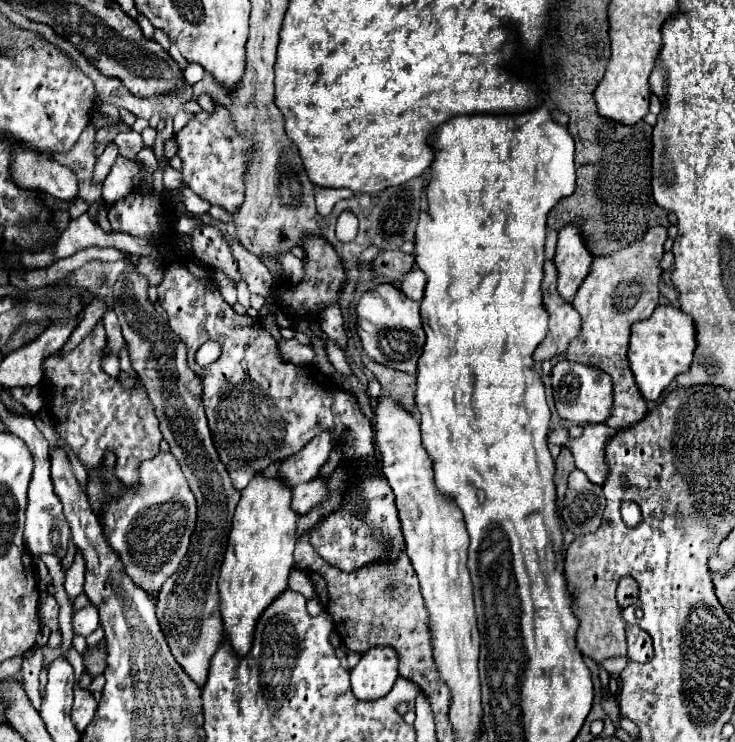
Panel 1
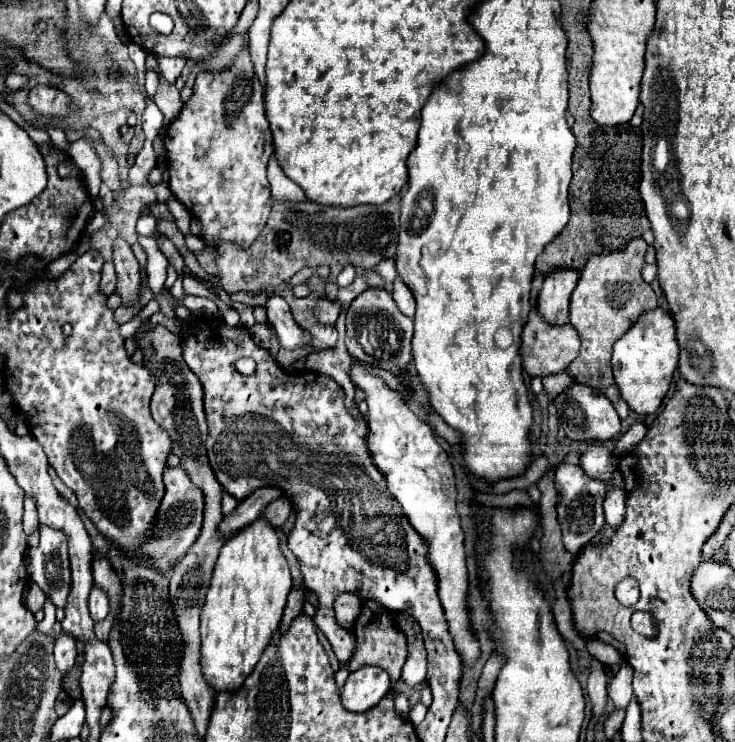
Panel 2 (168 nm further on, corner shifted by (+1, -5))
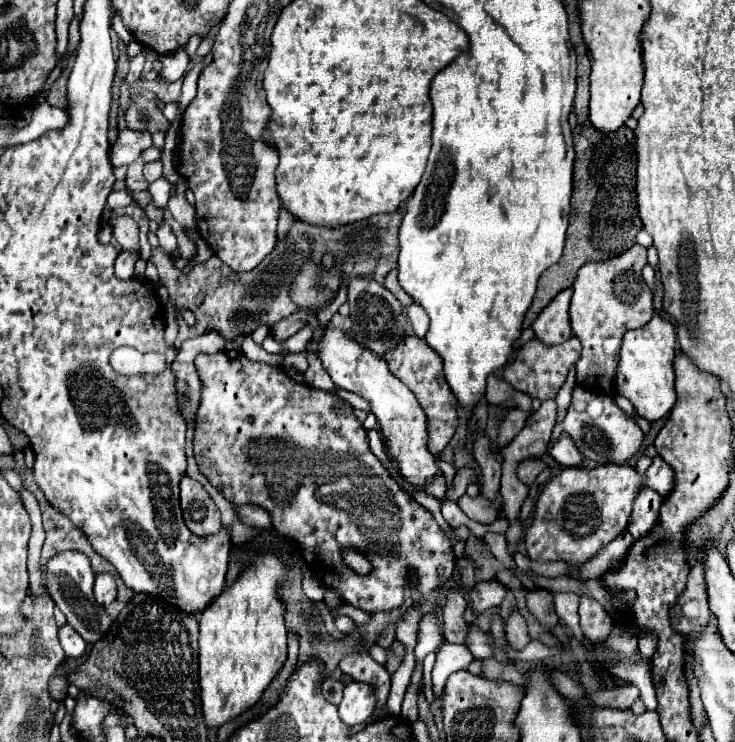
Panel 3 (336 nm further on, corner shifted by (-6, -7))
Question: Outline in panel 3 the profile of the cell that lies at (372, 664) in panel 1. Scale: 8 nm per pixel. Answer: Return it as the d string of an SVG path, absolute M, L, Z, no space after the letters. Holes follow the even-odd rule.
M351 681L345 687L343 701L339 703L339 715L345 723L359 725L373 715L375 705L377 705L375 687L361 681Z

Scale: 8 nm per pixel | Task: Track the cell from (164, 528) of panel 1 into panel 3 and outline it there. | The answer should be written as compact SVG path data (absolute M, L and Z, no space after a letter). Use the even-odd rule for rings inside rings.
M193 477L181 479L181 509L189 531L195 535L209 535L221 529L221 517L205 487Z

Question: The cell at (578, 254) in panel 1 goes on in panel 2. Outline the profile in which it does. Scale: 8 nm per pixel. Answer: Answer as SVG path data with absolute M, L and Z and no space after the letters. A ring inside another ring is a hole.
M558 269L544 279L544 287L538 295L538 311L548 325L568 323L568 301L578 283L578 273L574 269Z

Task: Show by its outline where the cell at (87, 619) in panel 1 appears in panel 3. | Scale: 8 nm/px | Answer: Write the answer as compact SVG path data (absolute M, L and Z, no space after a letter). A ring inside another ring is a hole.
M97 573L95 575L95 601L101 607L109 607L115 601L117 587L111 573Z

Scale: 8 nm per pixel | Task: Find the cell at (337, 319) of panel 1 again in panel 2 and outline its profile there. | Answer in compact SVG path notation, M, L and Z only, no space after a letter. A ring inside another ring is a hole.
M322 299L322 301L316 303L316 315L318 315L318 319L320 319L322 323L332 323L332 325L334 325L341 310L340 305L336 305L336 303L328 301L328 299Z

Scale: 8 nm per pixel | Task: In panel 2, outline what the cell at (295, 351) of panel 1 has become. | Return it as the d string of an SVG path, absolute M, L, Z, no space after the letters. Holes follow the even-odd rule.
M268 297L266 311L268 311L268 321L272 323L274 331L278 333L282 347L293 350L308 345L306 331L292 319L290 307L282 297Z

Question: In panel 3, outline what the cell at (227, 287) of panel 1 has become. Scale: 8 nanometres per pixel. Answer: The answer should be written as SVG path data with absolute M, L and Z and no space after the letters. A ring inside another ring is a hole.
M179 179L175 187L177 187L177 195L169 199L169 205L167 207L169 207L171 215L175 217L175 221L179 221L183 229L189 229L191 231L191 229L195 229L195 209L185 199L187 183L183 179Z

